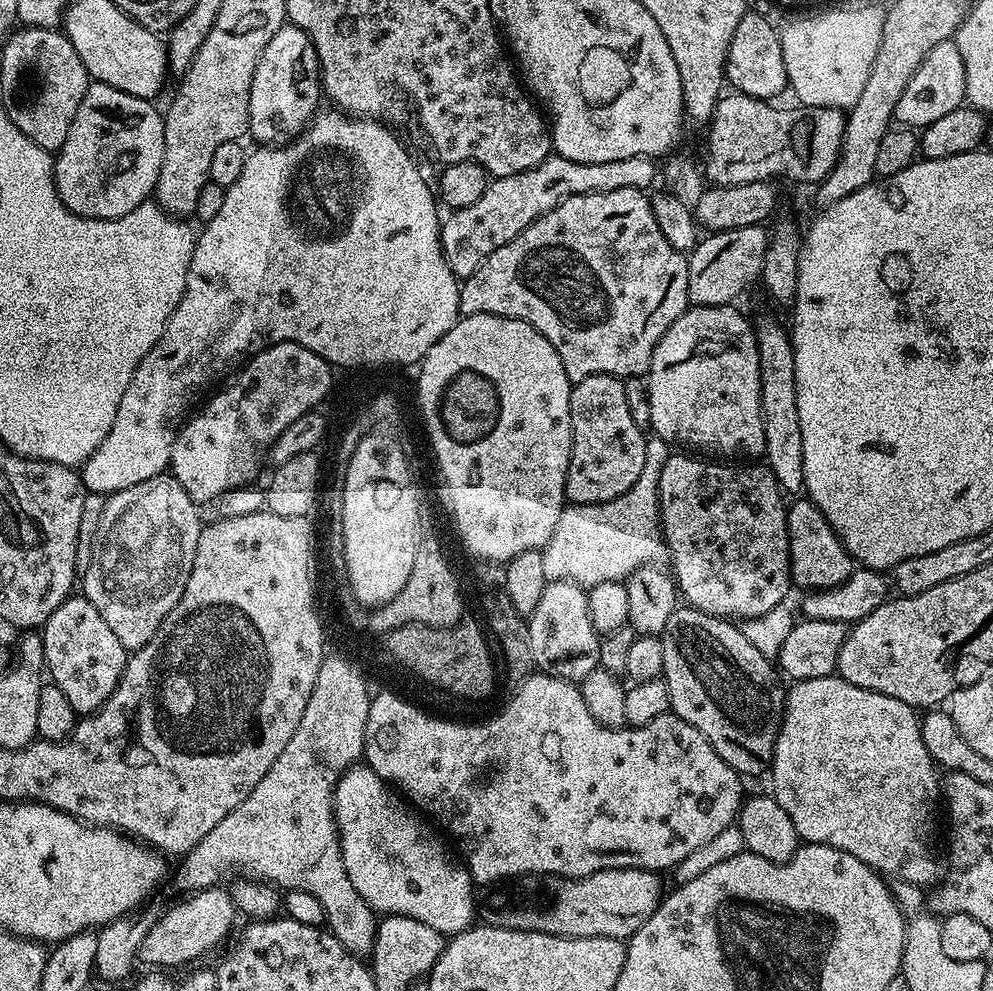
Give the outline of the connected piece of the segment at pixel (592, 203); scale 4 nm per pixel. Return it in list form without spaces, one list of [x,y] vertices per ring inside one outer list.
[[[627,188],[626,190],[610,190],[609,192],[591,192],[585,196],[571,196],[566,198],[554,210],[542,214],[533,224],[526,226],[518,238],[506,242],[506,246],[498,246],[474,274],[470,274],[460,285],[460,314],[461,316],[473,316],[474,314],[494,314],[505,316],[526,322],[542,334],[558,350],[558,358],[562,358],[562,366],[566,366],[566,374],[569,380],[575,382],[593,376],[598,368],[622,368],[628,370],[628,378],[640,378],[647,373],[654,346],[670,330],[670,326],[681,314],[687,312],[690,307],[688,298],[688,256],[685,253],[674,250],[670,242],[666,242],[666,234],[658,226],[658,222],[652,213],[652,207],[647,195],[639,188]]]

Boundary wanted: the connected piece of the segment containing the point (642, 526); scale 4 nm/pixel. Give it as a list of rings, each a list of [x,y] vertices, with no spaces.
[[[653,435],[646,446],[646,466],[642,466],[642,474],[638,474],[638,482],[634,482],[634,486],[630,486],[630,490],[626,490],[626,494],[622,494],[605,504],[574,504],[565,507],[563,514],[558,518],[558,526],[554,526],[554,534],[550,538],[550,542],[542,549],[544,553],[542,566],[546,570],[546,578],[549,582],[553,580],[569,580],[581,586],[591,586],[598,582],[614,582],[615,580],[624,582],[627,581],[630,573],[641,568],[643,564],[655,564],[665,559],[664,533],[660,531],[660,499],[656,491],[658,490],[660,471],[665,462],[667,462],[669,455],[670,445],[668,441],[663,440],[660,436]]]

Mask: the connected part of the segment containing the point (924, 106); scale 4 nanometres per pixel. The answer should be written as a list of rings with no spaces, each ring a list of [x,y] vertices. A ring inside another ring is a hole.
[[[955,39],[942,42],[926,54],[922,66],[910,78],[906,90],[902,90],[902,98],[898,98],[898,106],[894,117],[897,125],[913,130],[923,130],[930,126],[930,122],[938,122],[950,110],[961,107],[965,103],[966,94],[966,66],[962,54],[958,54]]]

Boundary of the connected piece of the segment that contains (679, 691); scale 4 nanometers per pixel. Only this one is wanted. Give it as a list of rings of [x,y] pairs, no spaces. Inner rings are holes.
[[[678,606],[674,614],[670,614],[660,641],[664,663],[662,679],[670,694],[668,707],[671,715],[682,718],[682,722],[690,722],[690,726],[694,726],[694,730],[714,746],[714,754],[718,754],[718,758],[739,772],[741,777],[760,776],[763,772],[765,775],[772,766],[774,746],[780,723],[784,720],[786,695],[785,685],[776,684],[778,672],[773,661],[747,640],[743,627],[691,606]]]

